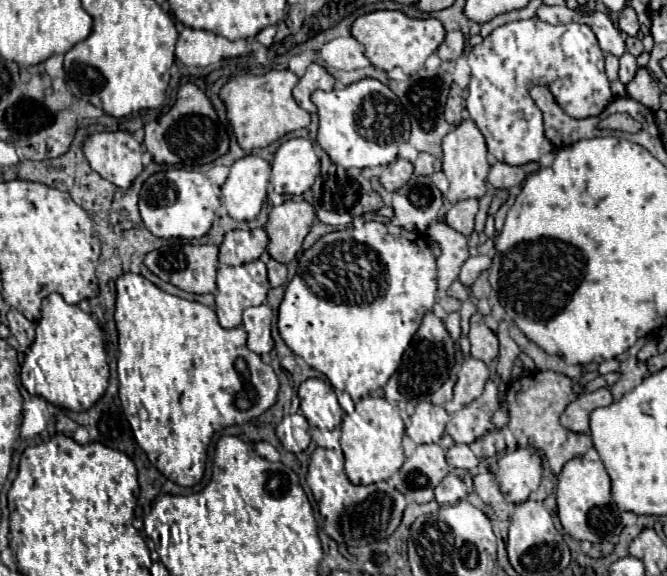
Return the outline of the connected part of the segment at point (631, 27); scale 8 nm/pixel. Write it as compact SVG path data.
M628 5L620 11L620 21L618 21L620 29L626 33L626 35L638 35L640 31L640 25L638 25L638 17L634 13L634 9Z

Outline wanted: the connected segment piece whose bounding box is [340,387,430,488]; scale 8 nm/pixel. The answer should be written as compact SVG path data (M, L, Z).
M383 388L370 389L366 395L362 395L358 401L354 401L358 402L354 415L346 415L342 421L340 445L342 445L345 459L344 469L348 479L354 485L370 485L370 483L386 481L390 486L396 488L400 465L416 451L418 445L430 445L430 443L414 443L406 435L406 429L404 434L404 421L400 417L400 411L397 406L390 405L384 399Z

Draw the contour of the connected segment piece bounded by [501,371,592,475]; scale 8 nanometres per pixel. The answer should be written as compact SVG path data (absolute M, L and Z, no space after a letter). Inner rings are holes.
M534 371L512 381L506 391L506 407L510 421L501 429L506 441L505 454L514 453L516 449L530 449L536 451L541 459L541 454L536 450L540 449L546 455L554 475L562 471L566 461L584 455L592 447L592 439L588 435L576 435L560 425L560 415L572 399L572 379L554 371ZM524 438L528 438L528 442L524 441Z

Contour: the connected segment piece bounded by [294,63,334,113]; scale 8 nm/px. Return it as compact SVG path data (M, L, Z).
M312 63L306 71L306 75L298 81L298 85L294 87L294 99L300 107L304 107L308 113L316 113L316 105L310 101L310 95L316 89L322 91L332 91L334 87L334 77L318 63Z

